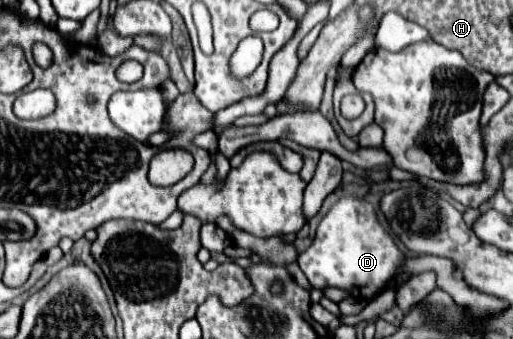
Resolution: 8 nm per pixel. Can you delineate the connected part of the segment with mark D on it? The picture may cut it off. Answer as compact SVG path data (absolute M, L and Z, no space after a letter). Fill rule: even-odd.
M342 197L328 211L316 229L314 243L298 257L298 265L314 289L350 289L356 297L362 299L376 297L380 289L396 277L398 265L402 261L404 253L380 227L372 205L354 197Z

